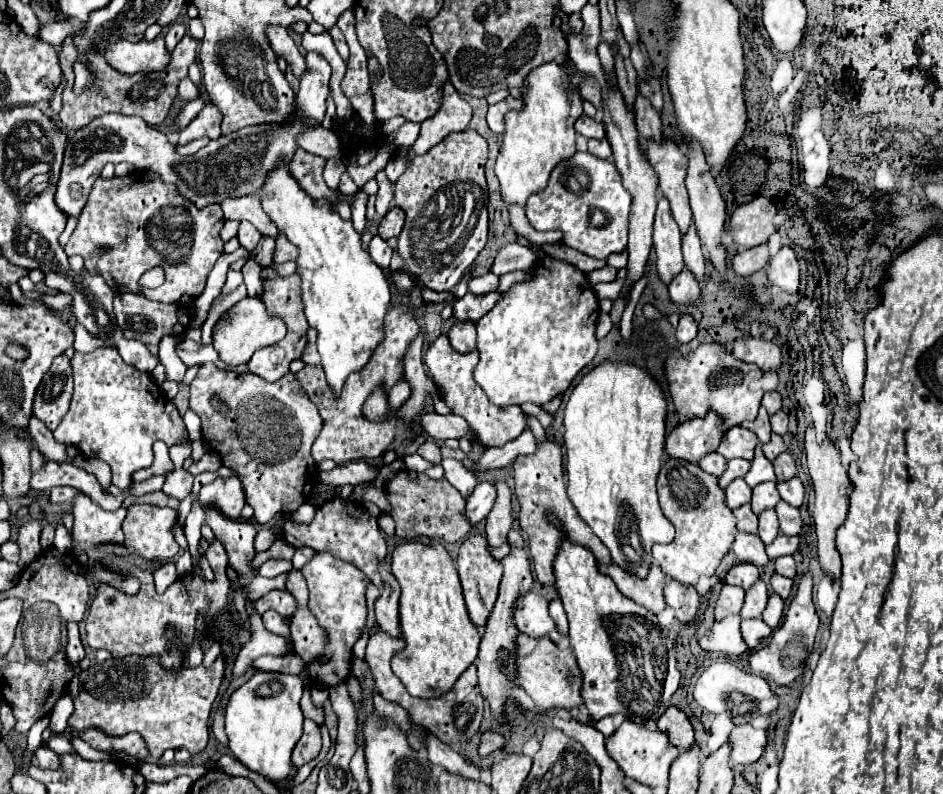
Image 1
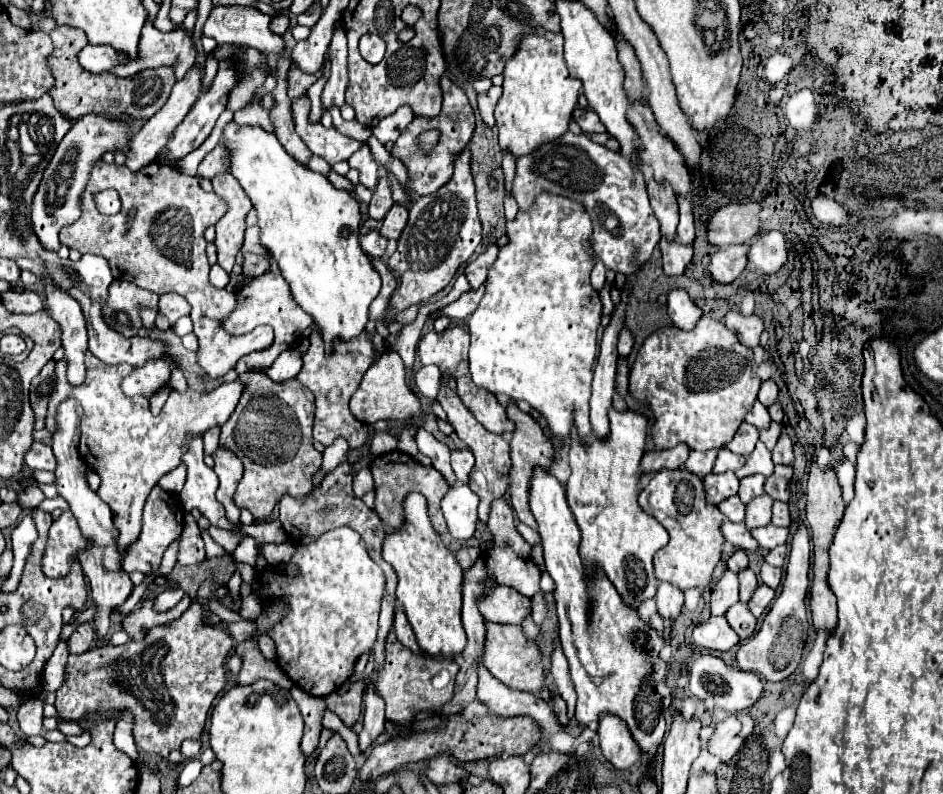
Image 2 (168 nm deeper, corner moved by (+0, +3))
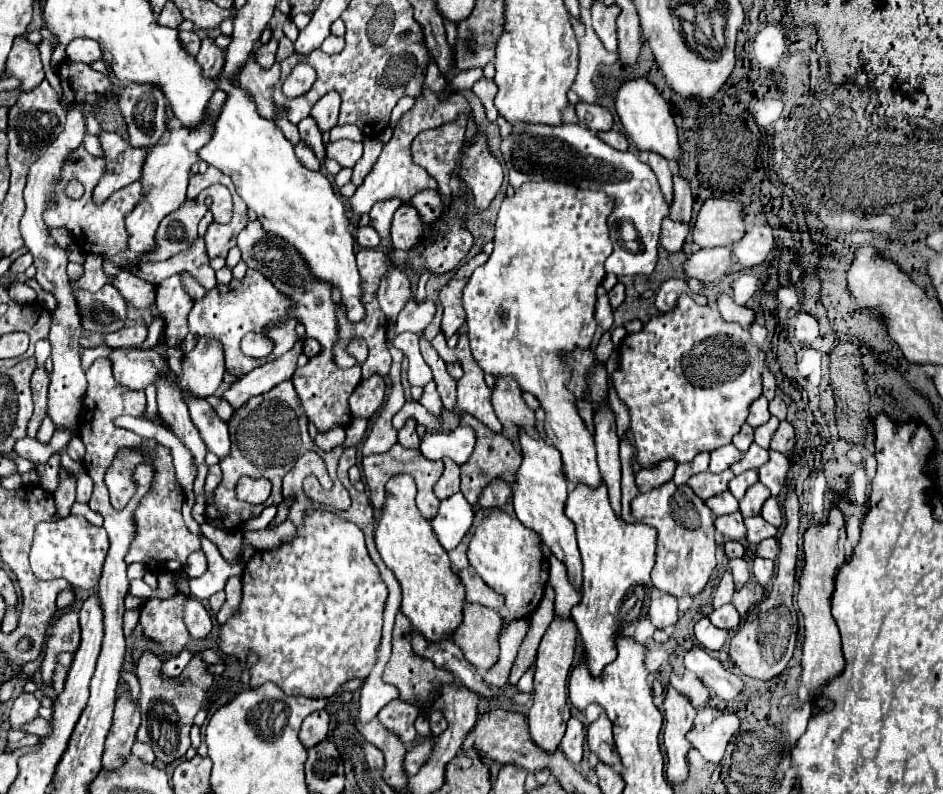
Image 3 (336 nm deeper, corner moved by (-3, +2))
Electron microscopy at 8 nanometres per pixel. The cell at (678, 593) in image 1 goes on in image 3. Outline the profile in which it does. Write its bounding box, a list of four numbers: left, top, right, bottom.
[648,594,678,628]

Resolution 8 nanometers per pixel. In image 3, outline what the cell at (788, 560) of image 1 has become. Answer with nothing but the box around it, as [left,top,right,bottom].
[758,538,780,560]

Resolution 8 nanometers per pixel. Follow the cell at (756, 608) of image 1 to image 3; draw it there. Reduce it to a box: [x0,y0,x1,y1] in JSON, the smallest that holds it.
[730,558,750,590]

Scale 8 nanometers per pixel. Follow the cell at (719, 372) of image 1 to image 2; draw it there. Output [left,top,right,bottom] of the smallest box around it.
[629,315,761,451]

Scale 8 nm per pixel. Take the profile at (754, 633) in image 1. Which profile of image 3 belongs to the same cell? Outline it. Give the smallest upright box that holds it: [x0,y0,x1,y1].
[710,604,742,630]

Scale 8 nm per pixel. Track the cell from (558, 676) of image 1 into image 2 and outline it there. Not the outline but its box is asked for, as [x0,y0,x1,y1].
[481,621,547,693]

